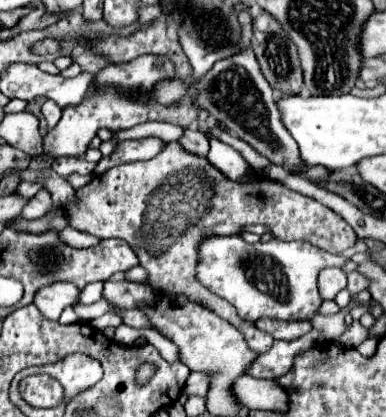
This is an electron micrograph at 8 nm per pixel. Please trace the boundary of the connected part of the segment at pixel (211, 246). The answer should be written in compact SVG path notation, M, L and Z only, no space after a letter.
M210 235L198 245L196 279L214 295L232 303L242 319L256 321L260 317L282 321L312 319L322 299L316 277L324 267L342 267L346 258L326 253L304 241L246 243L240 235Z

